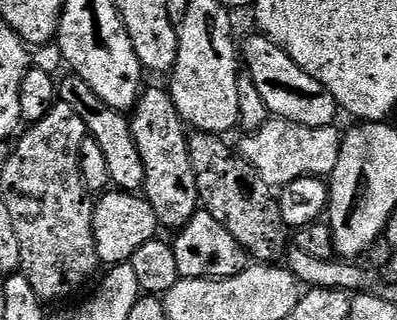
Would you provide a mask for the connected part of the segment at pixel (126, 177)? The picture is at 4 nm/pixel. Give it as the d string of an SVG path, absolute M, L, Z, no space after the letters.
M68 73L66 77L58 79L58 101L73 107L81 116L81 120L85 120L89 137L97 144L101 144L101 152L105 152L105 160L109 163L112 183L120 190L142 191L147 184L147 172L131 131L128 115L124 111L109 108L109 104L105 104L105 100L101 100L101 96L97 96L97 92L93 92L93 88L81 76Z

